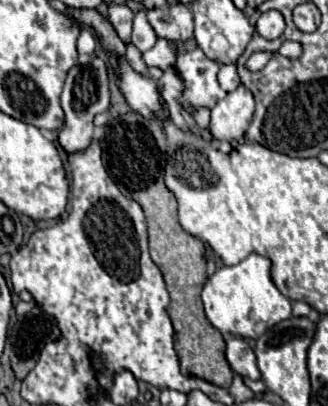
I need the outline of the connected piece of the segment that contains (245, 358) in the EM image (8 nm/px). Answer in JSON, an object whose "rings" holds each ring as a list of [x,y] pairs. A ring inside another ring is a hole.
{"rings":[[[228,337],[226,341],[226,359],[234,373],[250,379],[260,379],[260,371],[256,367],[256,355],[252,347],[240,337]]]}

